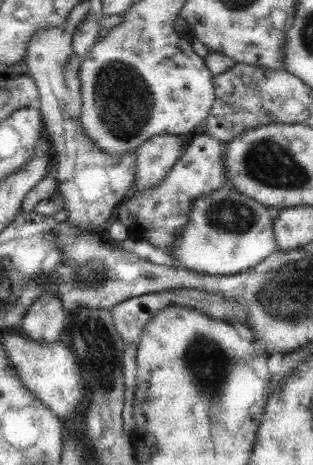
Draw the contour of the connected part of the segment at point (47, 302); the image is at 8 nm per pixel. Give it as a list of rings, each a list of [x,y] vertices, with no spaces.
[[[58,291],[46,292],[27,309],[26,316],[20,324],[21,332],[37,342],[59,341],[61,330],[67,320],[66,314]]]

